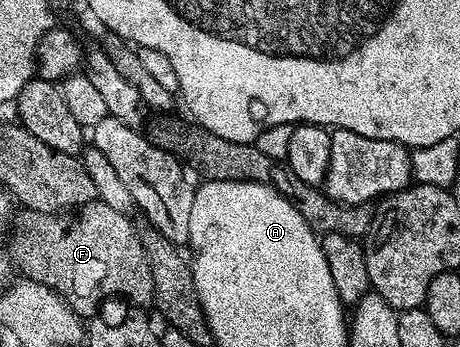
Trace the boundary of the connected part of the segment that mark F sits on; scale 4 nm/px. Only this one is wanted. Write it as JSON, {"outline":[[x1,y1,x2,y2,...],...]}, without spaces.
{"outline":[[99,199,91,200,89,204,82,206,78,214,80,215,75,219,75,221,65,221,65,216,51,215,49,213,31,212,29,214,28,217,30,218,27,219,26,225,28,228,30,228,30,230,23,235,22,242,20,242,18,245,18,261,16,257,17,268,18,265,20,268,22,268,21,276,31,281,35,281,38,284,43,284,44,287,48,287,54,293,58,293,59,296,65,298,67,304,70,305,70,308,73,309,82,319,93,318,95,314,97,314,94,312,96,312,97,309,109,299,109,297,118,297,121,295,121,293,123,293,123,295,126,296,127,299,130,300,134,305,146,305,149,303,149,301,151,304,151,302,155,300,154,280,152,279,152,267,150,266,150,260,146,254,146,248,142,242,142,235,139,226,134,226,132,223,134,221,131,220,129,216,112,210]]}

